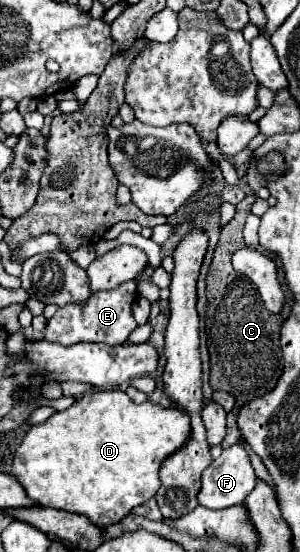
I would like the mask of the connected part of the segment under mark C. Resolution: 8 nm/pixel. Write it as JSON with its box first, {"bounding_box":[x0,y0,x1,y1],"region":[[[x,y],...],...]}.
{"bounding_box":[206,195,284,447],"region":[[[248,195],[236,205],[234,219],[220,231],[220,241],[214,251],[210,271],[206,275],[206,343],[210,353],[210,387],[218,391],[228,391],[236,397],[234,409],[227,414],[227,432],[222,447],[238,443],[240,431],[236,427],[236,419],[240,409],[266,391],[272,391],[284,369],[280,349],[280,327],[284,323],[284,317],[270,315],[262,307],[262,299],[258,299],[258,291],[254,291],[252,283],[244,275],[238,275],[238,271],[234,271],[230,263],[234,251],[244,247],[242,229],[254,201],[256,197]]]}

